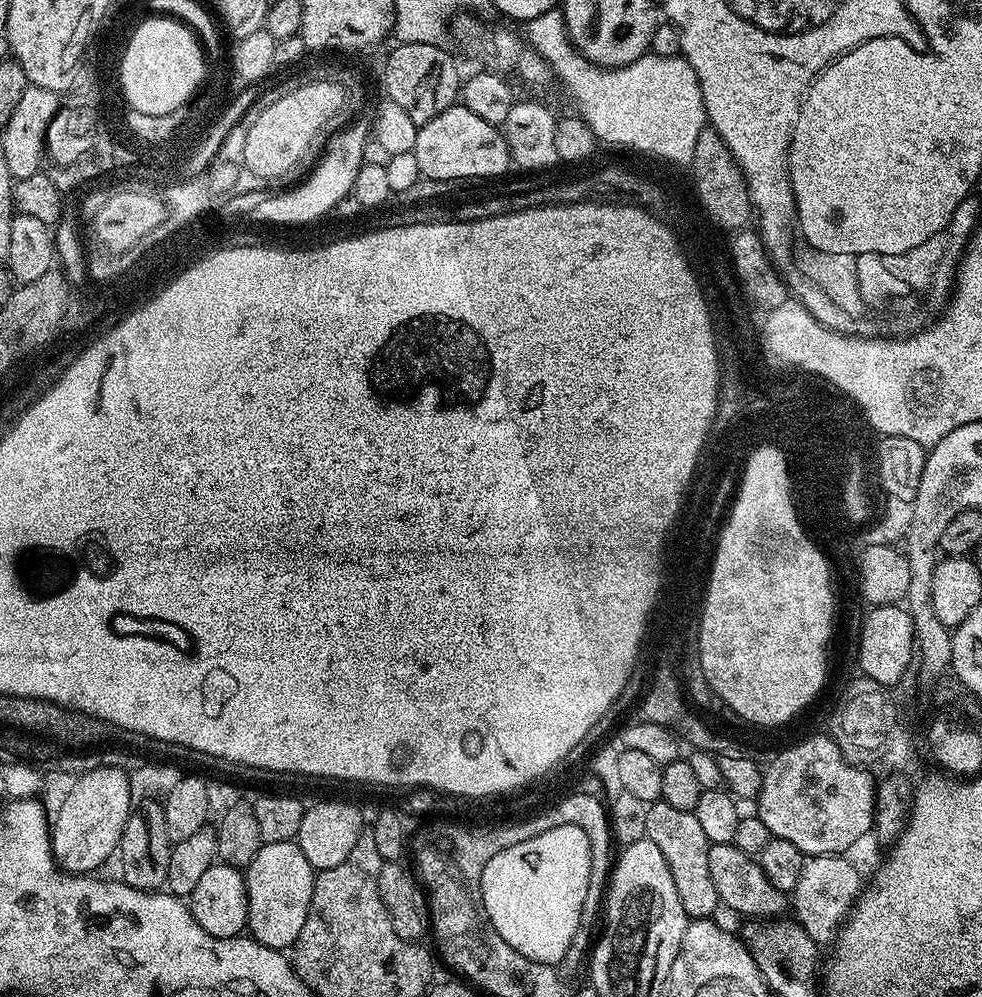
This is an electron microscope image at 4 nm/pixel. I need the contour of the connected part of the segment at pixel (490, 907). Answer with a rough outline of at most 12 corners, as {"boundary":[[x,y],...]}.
{"boundary":[[557,826],[494,854],[494,930],[559,965],[578,929],[590,838]]}

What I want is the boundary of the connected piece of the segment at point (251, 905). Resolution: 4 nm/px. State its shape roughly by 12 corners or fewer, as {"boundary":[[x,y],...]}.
{"boundary":[[295,840],[248,863],[248,927],[288,950],[306,926],[317,869]]}

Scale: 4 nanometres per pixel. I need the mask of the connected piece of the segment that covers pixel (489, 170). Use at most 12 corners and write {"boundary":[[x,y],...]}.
{"boundary":[[463,106],[416,129],[421,177],[510,168],[503,131]]}

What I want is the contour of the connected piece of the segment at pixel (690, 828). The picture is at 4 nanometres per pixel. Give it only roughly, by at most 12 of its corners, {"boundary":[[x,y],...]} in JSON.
{"boundary":[[659,799],[646,837],[689,918],[715,917],[709,842],[696,813]]}

